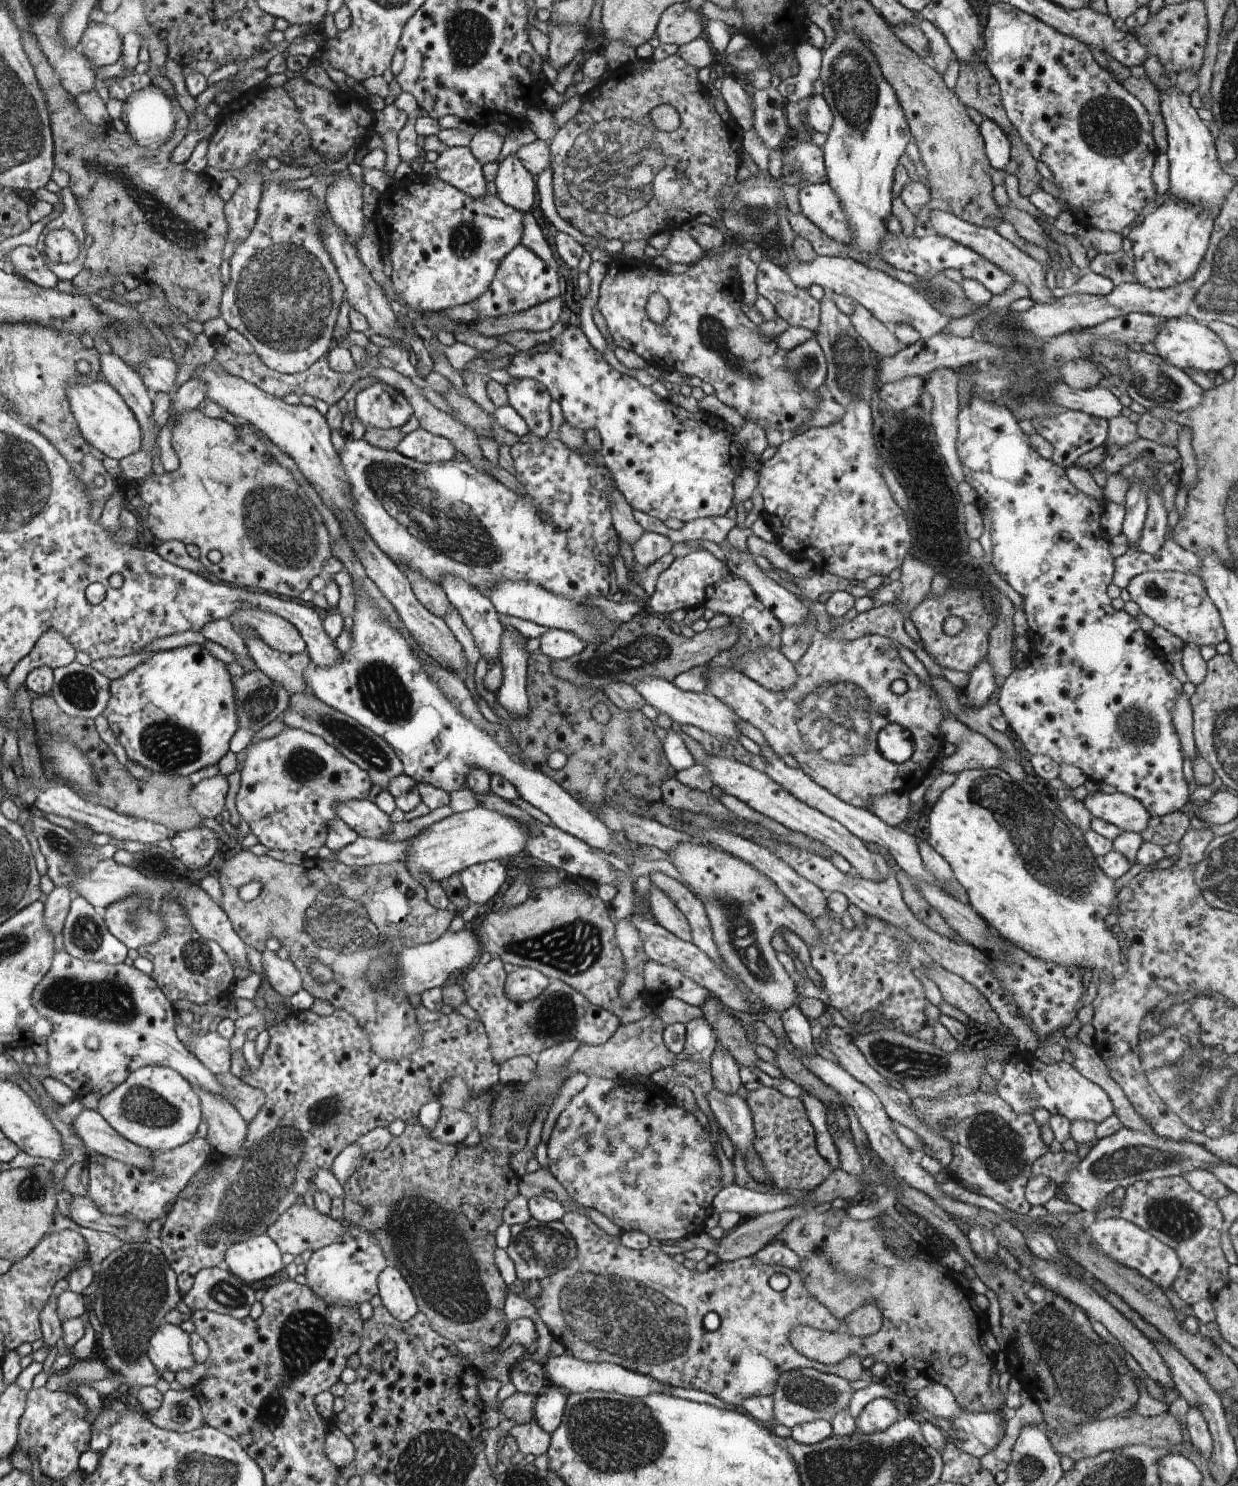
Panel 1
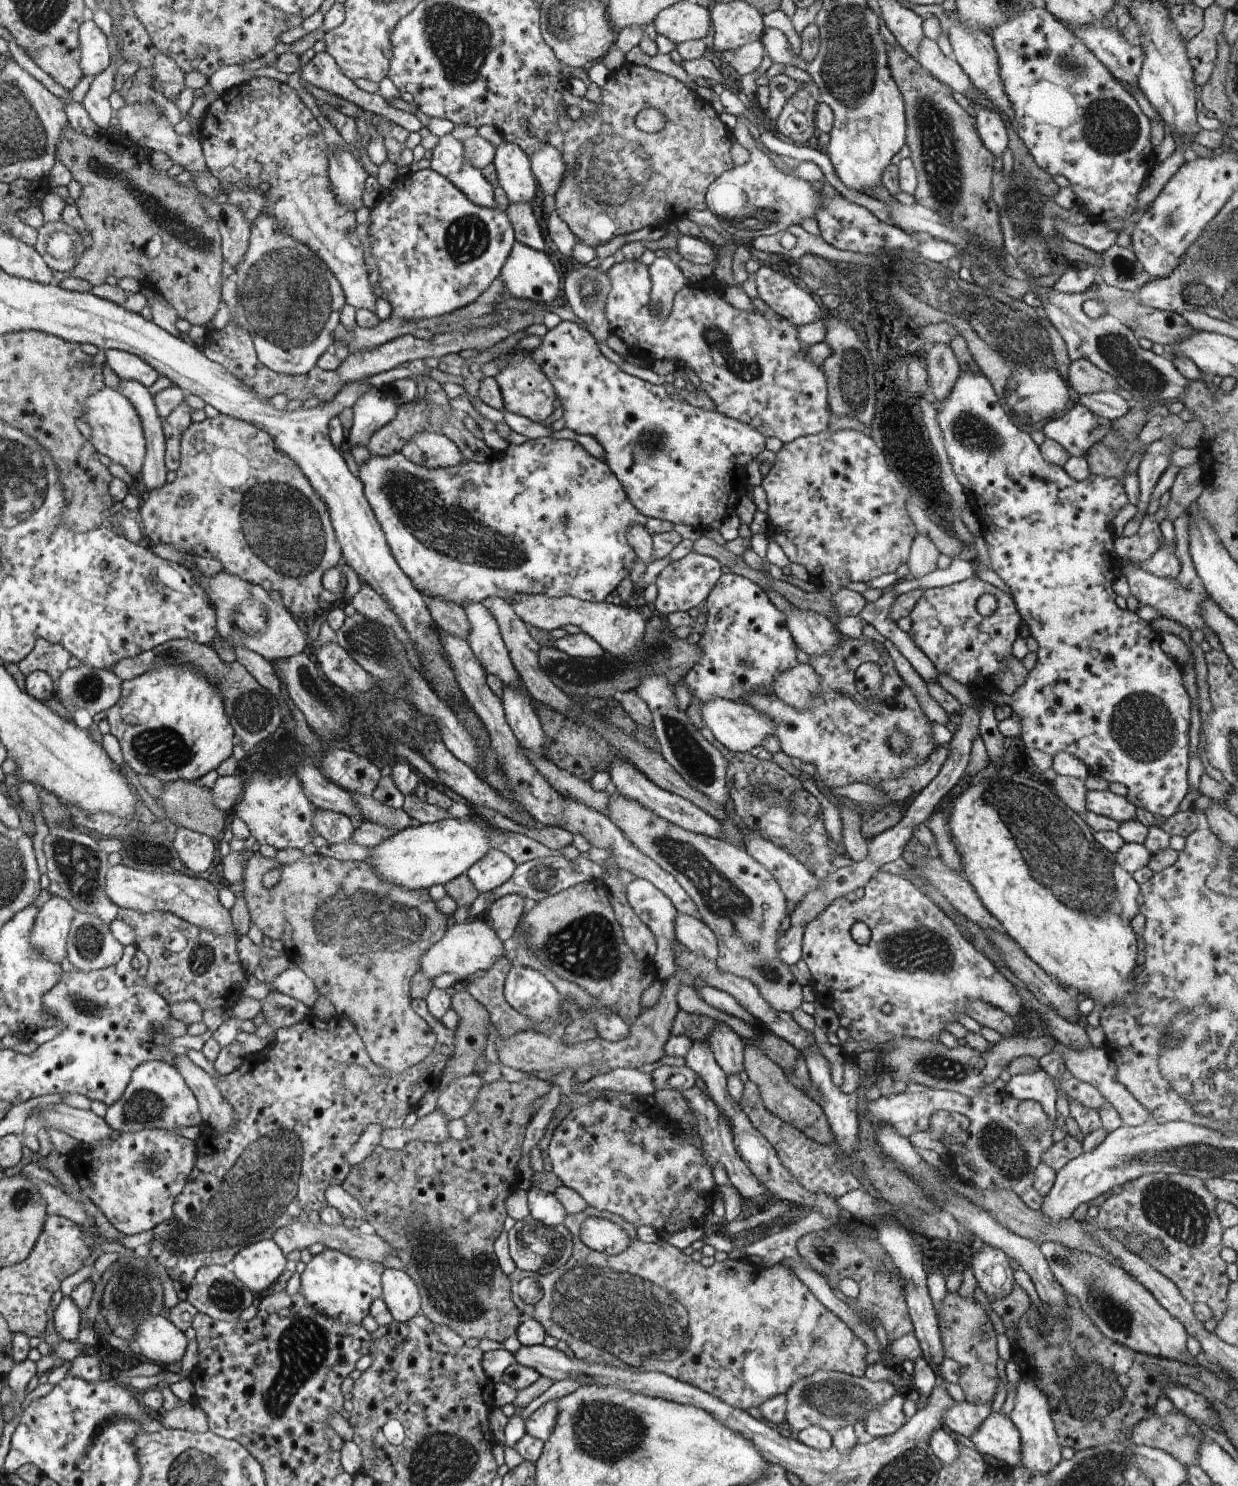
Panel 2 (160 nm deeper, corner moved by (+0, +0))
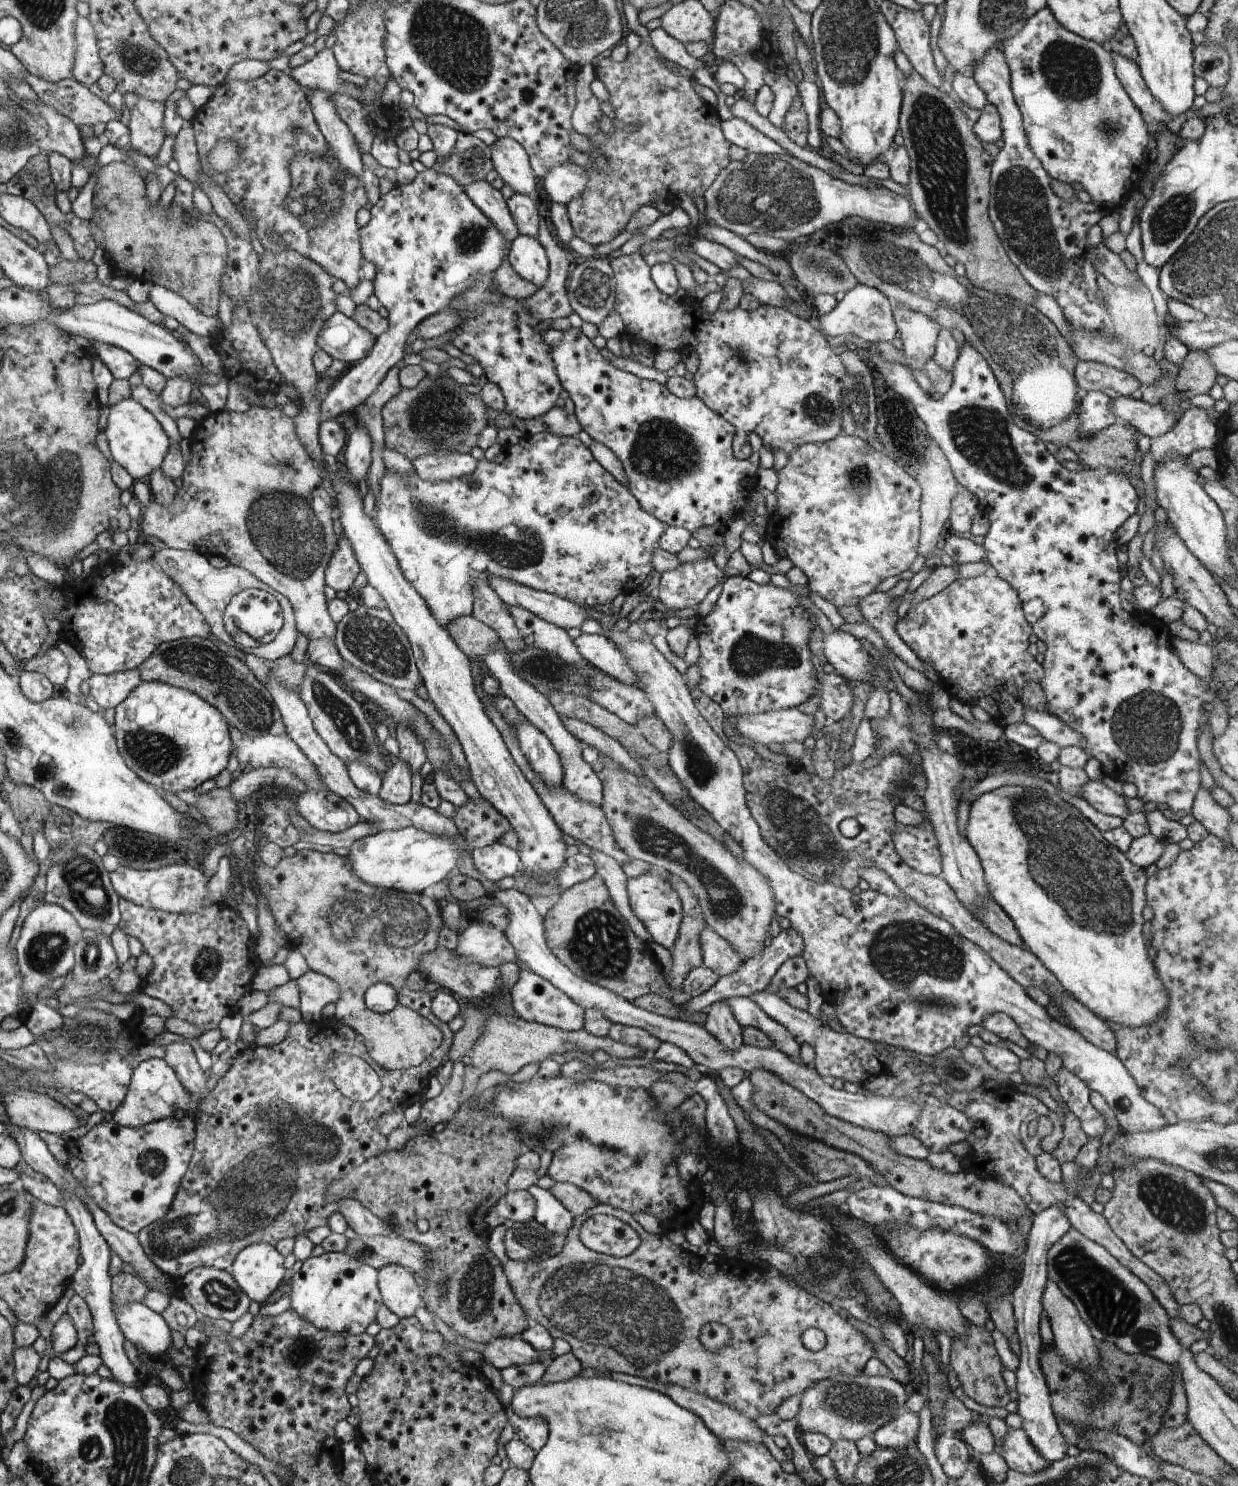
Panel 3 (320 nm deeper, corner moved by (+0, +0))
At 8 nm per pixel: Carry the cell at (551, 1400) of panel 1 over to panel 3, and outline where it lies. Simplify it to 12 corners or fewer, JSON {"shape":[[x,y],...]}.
{"shape":[[509,1405],[516,1436],[537,1453],[546,1450],[550,1426],[542,1417],[518,1416]]}

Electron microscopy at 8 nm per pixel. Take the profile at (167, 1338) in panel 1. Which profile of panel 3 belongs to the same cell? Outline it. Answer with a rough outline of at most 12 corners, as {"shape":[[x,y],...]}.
{"shape":[[142,1301],[114,1305],[125,1338],[151,1357],[169,1349],[171,1327]]}

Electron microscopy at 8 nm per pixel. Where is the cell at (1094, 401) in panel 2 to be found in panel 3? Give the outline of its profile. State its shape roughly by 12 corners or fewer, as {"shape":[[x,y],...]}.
{"shape":[[1112,402],[1119,421],[1150,438],[1179,421],[1160,403]]}

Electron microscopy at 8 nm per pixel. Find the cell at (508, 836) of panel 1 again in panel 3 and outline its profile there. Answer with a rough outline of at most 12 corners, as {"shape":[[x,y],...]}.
{"shape":[[378,830],[348,850],[375,888],[421,893],[456,870],[465,836]]}

